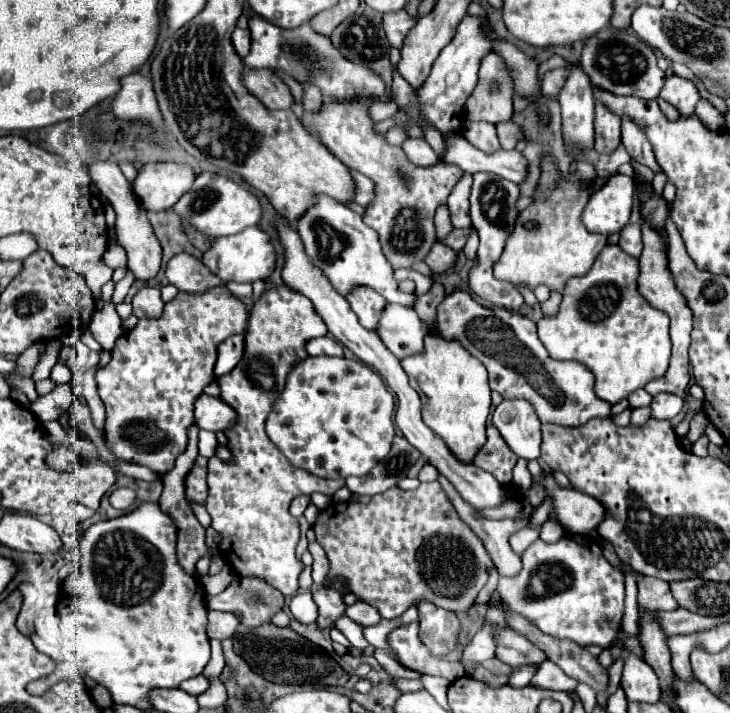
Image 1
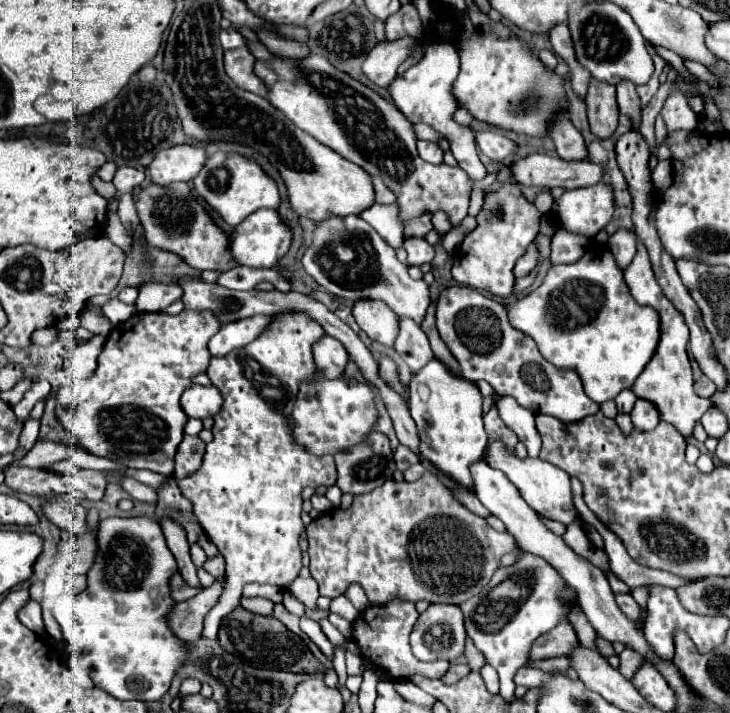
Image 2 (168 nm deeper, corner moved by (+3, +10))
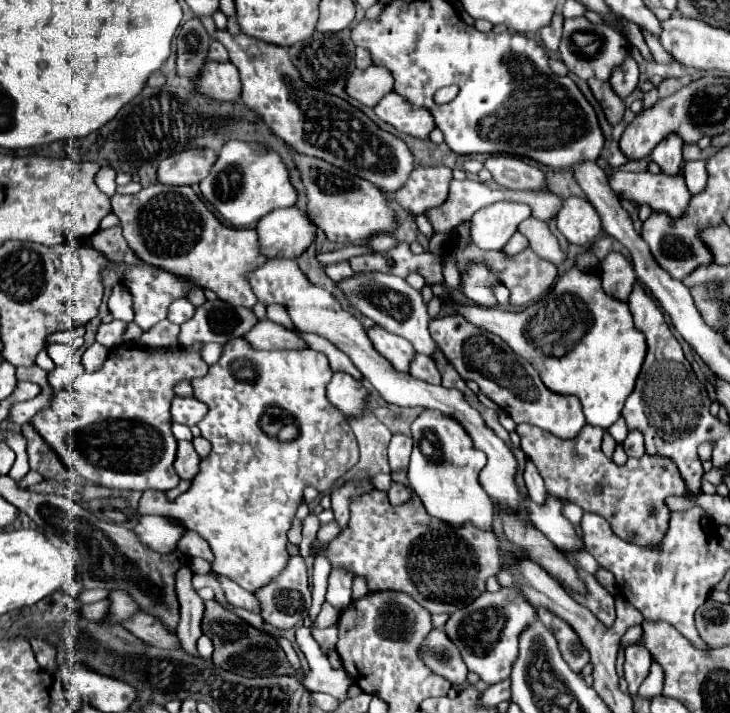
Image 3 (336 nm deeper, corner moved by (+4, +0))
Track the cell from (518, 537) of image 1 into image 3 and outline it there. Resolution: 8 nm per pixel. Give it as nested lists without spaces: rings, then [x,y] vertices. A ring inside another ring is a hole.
[[[426,409],[412,423],[414,449],[408,467],[408,481],[412,491],[420,497],[424,509],[452,527],[472,523],[478,529],[492,529],[492,505],[494,501],[480,485],[480,471],[486,467],[486,453],[474,449],[470,435],[452,417],[444,417],[438,411]]]

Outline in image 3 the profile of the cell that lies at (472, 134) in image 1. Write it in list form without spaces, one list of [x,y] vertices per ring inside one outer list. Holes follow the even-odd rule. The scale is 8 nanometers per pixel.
[[[490,155],[484,167],[492,173],[494,183],[514,191],[544,191],[548,187],[546,173],[534,165],[524,163],[520,157]]]

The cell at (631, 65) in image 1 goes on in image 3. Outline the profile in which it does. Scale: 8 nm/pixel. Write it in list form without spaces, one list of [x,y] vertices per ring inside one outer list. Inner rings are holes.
[[[574,17],[574,19],[564,19],[564,31],[562,31],[558,53],[560,53],[560,59],[568,65],[570,73],[582,79],[596,77],[596,79],[608,81],[612,67],[620,65],[630,55],[626,45],[628,45],[626,37],[614,31],[612,27],[606,27],[604,23],[594,25],[586,17]]]

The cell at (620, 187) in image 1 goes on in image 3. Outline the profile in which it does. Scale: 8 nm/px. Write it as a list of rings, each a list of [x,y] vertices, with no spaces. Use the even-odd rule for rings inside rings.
[[[568,197],[556,217],[558,231],[574,245],[592,243],[602,231],[600,217],[596,209],[580,197]]]

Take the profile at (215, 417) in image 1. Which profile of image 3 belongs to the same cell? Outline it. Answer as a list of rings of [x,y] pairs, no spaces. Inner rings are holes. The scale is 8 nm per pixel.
[[[174,397],[172,399],[172,421],[176,423],[184,423],[192,427],[206,415],[206,411],[208,407],[202,405],[194,397]]]

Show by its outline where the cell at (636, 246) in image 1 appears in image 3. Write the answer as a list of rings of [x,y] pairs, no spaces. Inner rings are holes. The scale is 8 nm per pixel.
[[[610,253],[600,263],[600,279],[606,295],[618,301],[628,301],[630,291],[636,283],[636,273],[624,255]]]

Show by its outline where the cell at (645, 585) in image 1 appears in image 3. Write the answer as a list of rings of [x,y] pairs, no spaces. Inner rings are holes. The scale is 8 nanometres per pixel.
[[[632,645],[626,649],[626,663],[624,663],[624,677],[630,687],[630,695],[636,695],[640,683],[646,679],[650,671],[650,655],[644,647]]]

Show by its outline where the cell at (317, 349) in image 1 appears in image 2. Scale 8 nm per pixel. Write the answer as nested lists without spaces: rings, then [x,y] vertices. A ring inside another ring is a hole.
[[[323,335],[323,339],[313,345],[313,357],[319,369],[329,379],[335,379],[345,371],[347,351],[343,349],[343,345],[339,345],[339,341],[335,341],[335,337]]]

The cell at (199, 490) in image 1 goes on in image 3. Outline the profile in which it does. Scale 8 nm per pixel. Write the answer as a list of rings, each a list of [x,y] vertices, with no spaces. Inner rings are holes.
[[[178,441],[178,451],[176,451],[176,461],[174,469],[180,479],[194,479],[198,473],[200,457],[192,447],[192,441]]]

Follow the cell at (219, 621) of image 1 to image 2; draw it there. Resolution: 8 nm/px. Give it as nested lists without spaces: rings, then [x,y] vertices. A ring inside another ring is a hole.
[[[219,579],[211,587],[195,595],[193,599],[177,603],[169,617],[169,625],[173,633],[183,641],[189,641],[189,643],[197,641],[203,635],[203,621],[207,613],[219,601],[219,595],[223,593],[223,589],[225,589],[225,579]]]

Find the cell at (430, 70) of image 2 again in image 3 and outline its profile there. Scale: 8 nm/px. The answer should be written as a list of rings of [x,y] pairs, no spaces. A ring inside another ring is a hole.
[[[388,93],[376,107],[374,113],[388,125],[392,125],[396,131],[426,139],[430,131],[434,129],[434,119],[430,111],[426,109],[414,109],[402,99],[398,93]]]

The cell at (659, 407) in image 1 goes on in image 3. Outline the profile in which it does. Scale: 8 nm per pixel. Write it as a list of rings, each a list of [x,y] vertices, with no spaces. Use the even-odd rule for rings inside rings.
[[[630,431],[622,445],[624,445],[624,451],[626,451],[628,457],[640,459],[644,455],[644,439],[642,439],[640,431]]]

